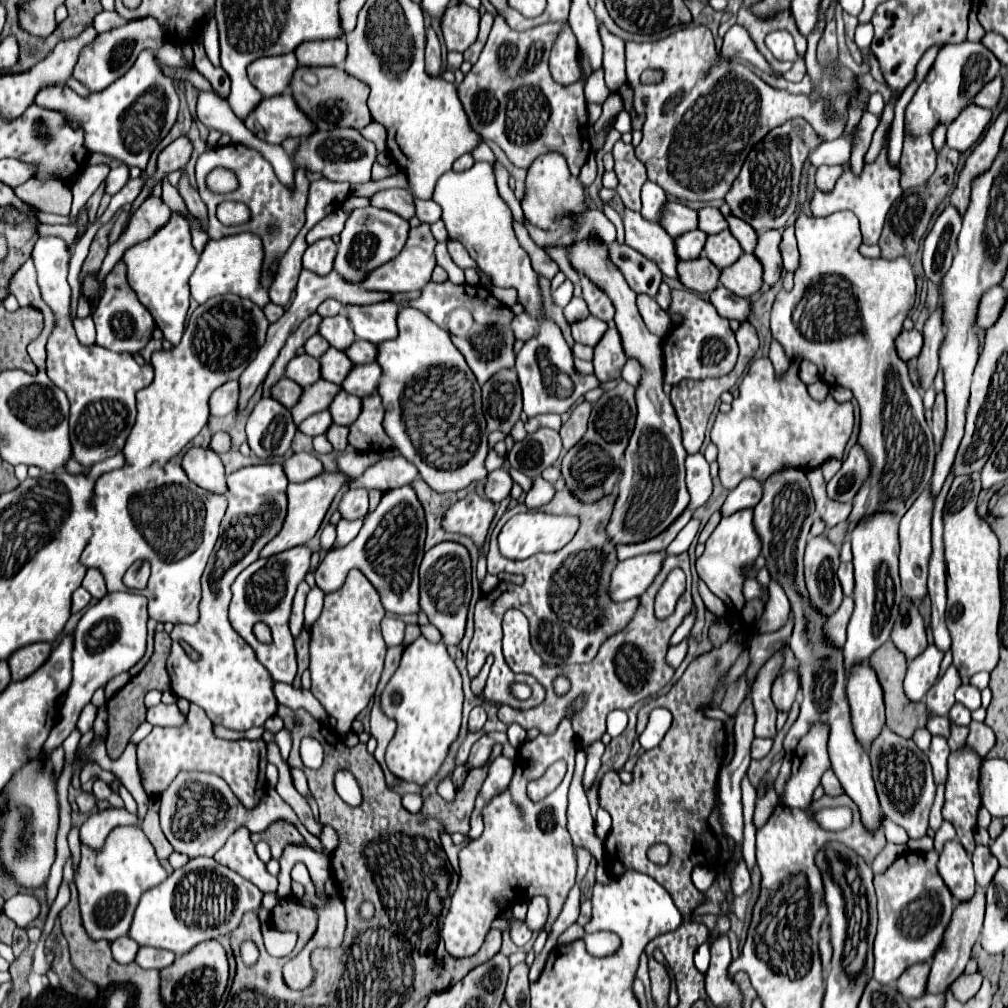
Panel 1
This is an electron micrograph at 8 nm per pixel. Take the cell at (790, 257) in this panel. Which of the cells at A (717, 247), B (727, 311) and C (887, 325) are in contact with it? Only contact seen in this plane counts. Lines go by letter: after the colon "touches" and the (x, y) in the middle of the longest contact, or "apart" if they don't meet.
A: apart
B: apart
C: touches (797, 248)

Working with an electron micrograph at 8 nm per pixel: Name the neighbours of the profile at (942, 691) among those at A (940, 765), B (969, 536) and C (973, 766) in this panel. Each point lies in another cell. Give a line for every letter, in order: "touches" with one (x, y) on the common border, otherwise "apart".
A: apart
B: touches (957, 672)
C: apart

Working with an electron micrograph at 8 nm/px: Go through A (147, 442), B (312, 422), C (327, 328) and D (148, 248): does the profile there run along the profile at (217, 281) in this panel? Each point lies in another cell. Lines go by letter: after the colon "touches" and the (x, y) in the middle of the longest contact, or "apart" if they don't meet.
A: touches (235, 294)
B: apart
C: apart
D: touches (191, 275)

